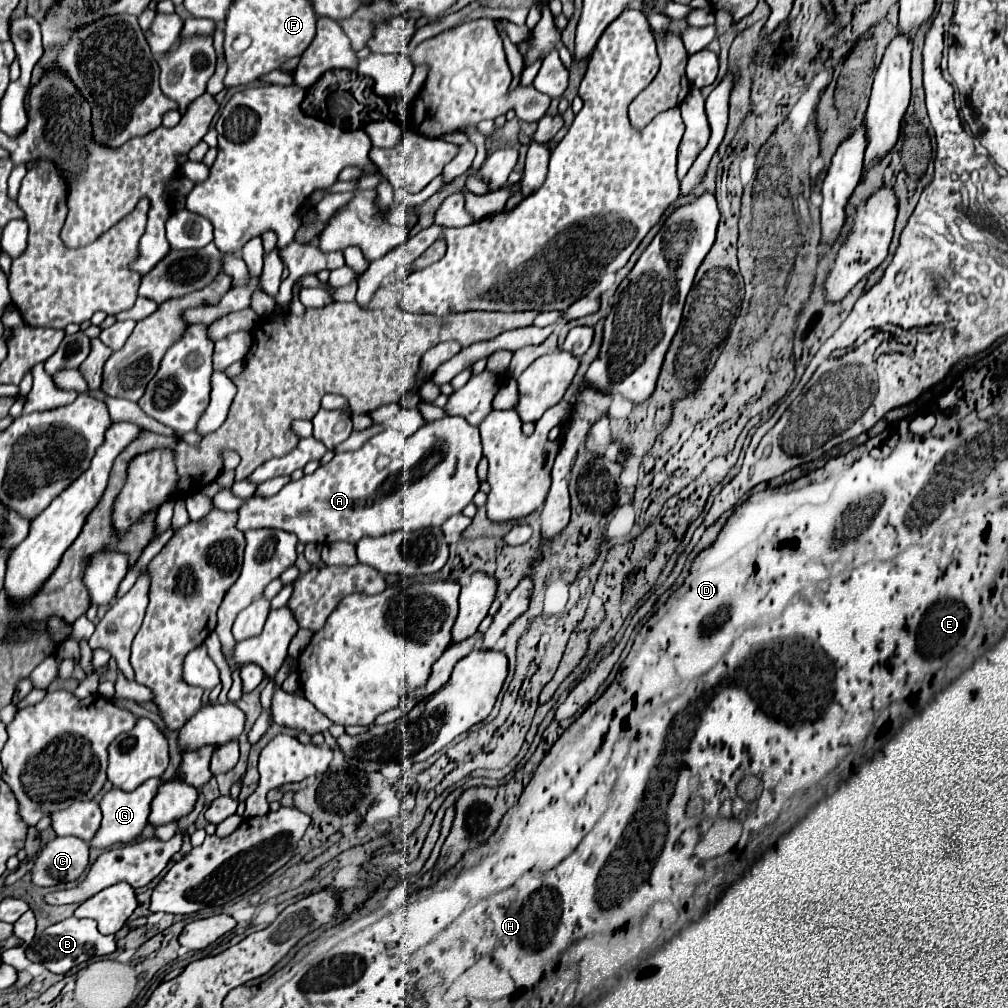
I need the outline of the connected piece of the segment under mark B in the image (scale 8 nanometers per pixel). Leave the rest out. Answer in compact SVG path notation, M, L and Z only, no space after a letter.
M66 918L54 926L48 926L30 946L28 958L34 962L42 962L54 974L66 974L70 968L88 962L98 956L108 956L116 950L116 938L104 936L98 932L94 920L80 920L80 918Z

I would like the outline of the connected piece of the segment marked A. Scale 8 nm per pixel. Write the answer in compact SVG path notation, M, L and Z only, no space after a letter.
M448 416L424 424L416 434L404 438L398 430L384 430L364 442L362 448L336 454L328 464L318 466L310 476L288 482L276 496L250 498L238 510L238 528L280 528L298 536L300 542L350 542L356 544L364 536L384 536L396 530L412 532L426 526L442 526L450 516L460 514L478 492L476 466L482 458L478 428L460 416Z

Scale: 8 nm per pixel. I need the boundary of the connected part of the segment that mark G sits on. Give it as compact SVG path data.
M150 778L150 780L146 780L146 784L138 786L132 792L126 792L126 790L120 790L120 788L112 788L110 792L106 792L104 798L102 798L102 802L100 802L100 808L102 808L102 814L104 814L102 826L96 832L96 836L90 842L90 846L110 848L114 844L126 844L126 842L132 842L134 838L138 838L142 834L142 830L146 828L146 824L148 824L150 804L152 804L158 788L164 782L166 782L164 778Z

